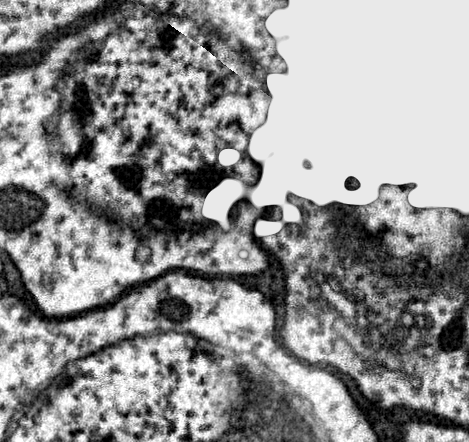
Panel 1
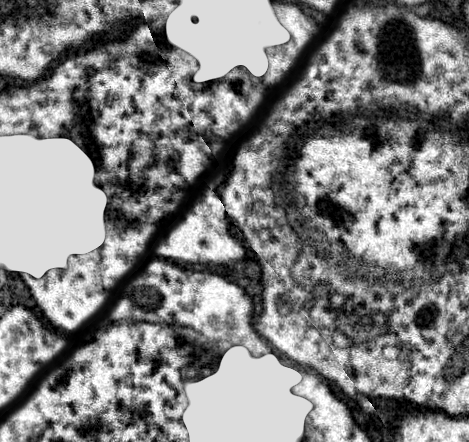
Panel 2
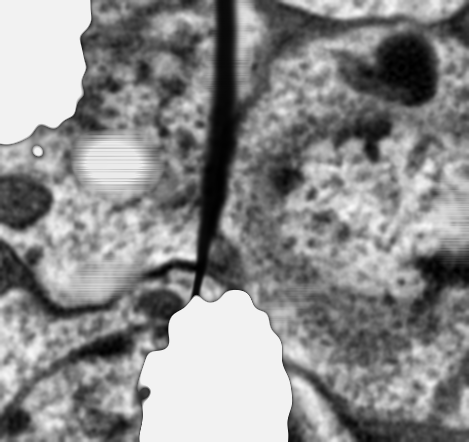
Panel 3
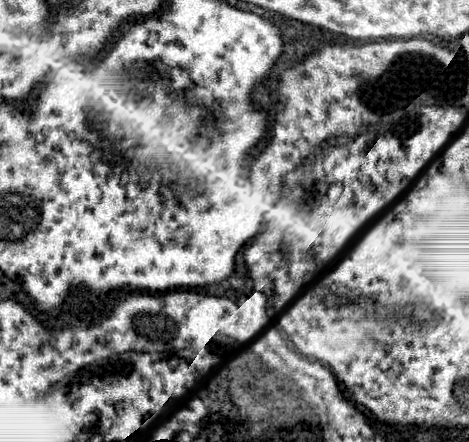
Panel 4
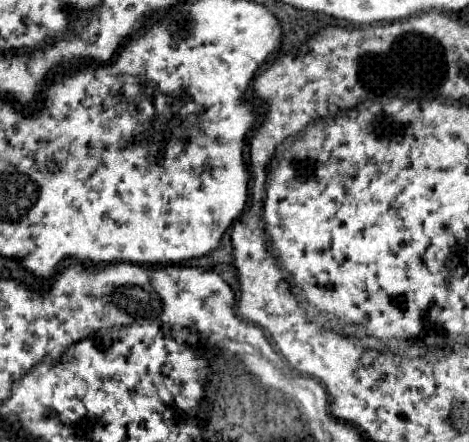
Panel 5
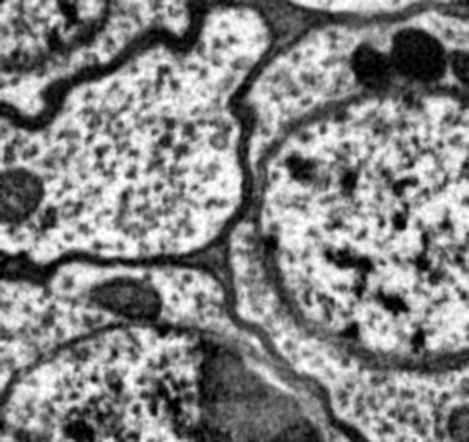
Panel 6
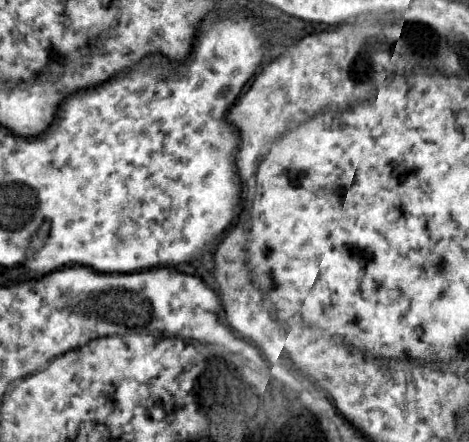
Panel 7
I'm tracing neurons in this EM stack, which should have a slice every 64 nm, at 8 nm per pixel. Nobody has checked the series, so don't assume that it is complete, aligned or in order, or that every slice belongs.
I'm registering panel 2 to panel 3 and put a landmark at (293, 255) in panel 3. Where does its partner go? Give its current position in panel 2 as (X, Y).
(301, 239)

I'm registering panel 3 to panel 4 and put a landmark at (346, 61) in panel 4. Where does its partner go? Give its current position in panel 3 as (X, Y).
(326, 43)

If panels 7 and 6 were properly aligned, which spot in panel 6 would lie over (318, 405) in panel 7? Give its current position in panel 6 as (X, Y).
(314, 415)

